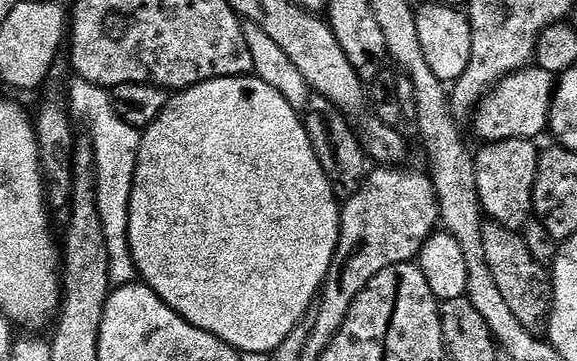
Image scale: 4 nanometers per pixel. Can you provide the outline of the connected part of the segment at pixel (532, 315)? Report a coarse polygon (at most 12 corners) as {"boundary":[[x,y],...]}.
{"boundary":[[487,224],[483,243],[513,316],[542,335],[551,274],[522,233]]}

